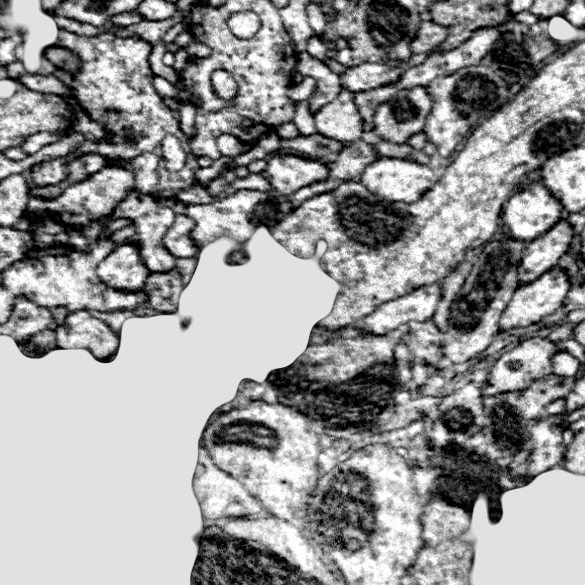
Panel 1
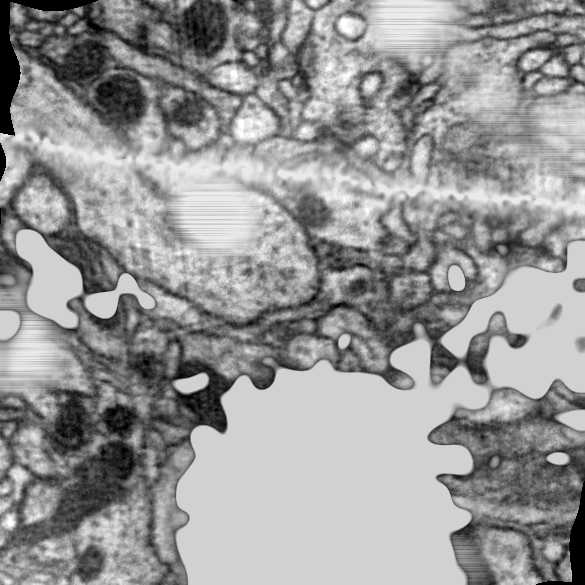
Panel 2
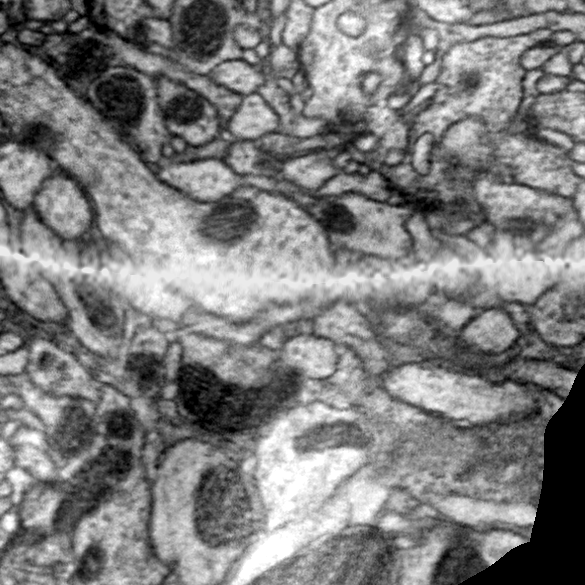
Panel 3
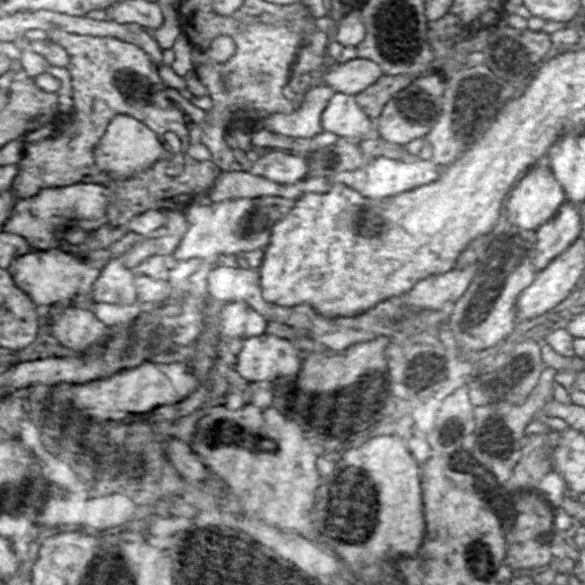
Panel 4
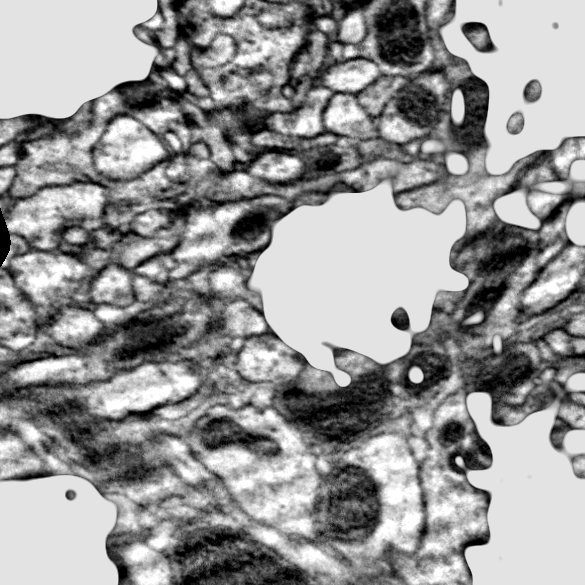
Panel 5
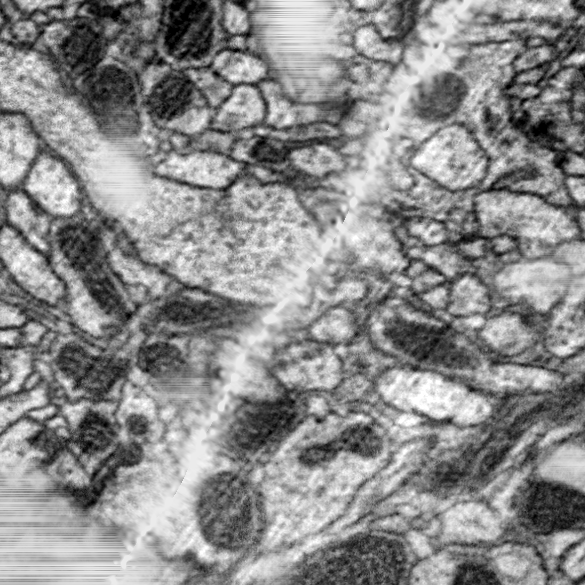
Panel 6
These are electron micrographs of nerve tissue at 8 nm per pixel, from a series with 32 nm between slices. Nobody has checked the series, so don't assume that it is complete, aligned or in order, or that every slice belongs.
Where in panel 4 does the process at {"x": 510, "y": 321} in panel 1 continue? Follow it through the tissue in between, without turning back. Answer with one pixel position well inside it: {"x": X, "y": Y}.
{"x": 552, "y": 286}

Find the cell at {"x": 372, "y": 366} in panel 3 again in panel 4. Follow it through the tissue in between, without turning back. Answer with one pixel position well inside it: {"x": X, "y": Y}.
{"x": 235, "y": 321}

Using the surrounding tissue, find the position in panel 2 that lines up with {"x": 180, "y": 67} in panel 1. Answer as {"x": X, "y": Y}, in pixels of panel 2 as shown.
{"x": 415, "y": 69}

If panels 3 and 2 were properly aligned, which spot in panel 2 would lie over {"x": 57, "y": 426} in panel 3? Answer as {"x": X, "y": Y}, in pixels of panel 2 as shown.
{"x": 57, "y": 424}

